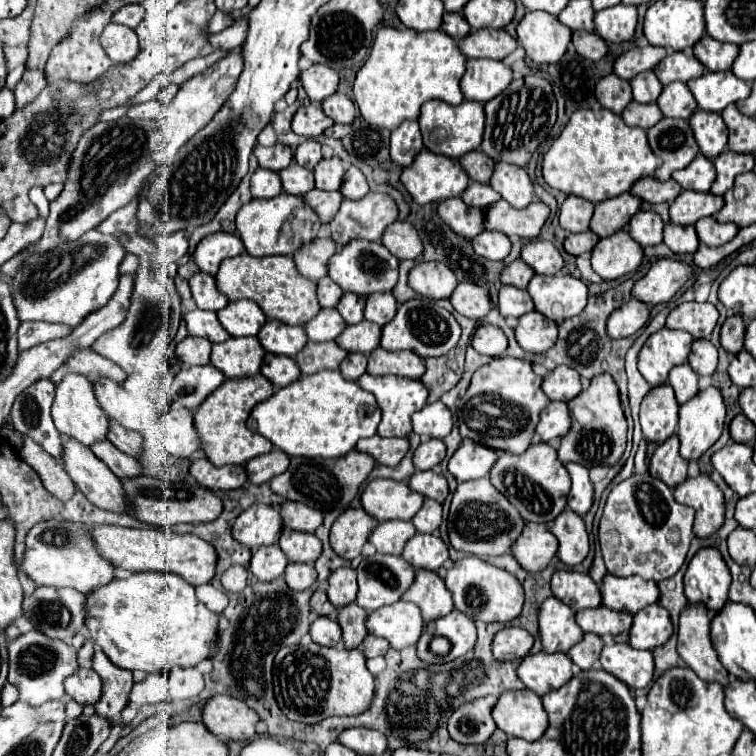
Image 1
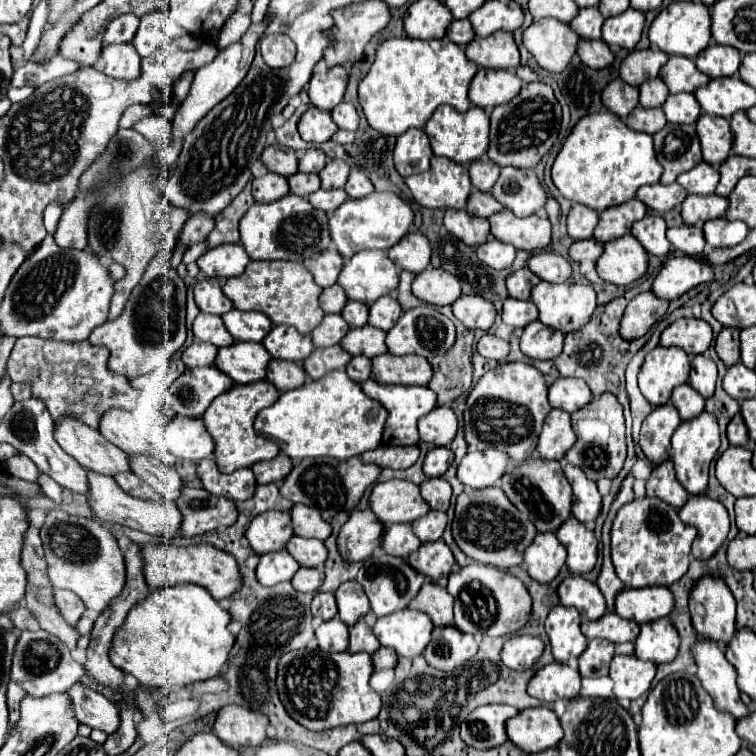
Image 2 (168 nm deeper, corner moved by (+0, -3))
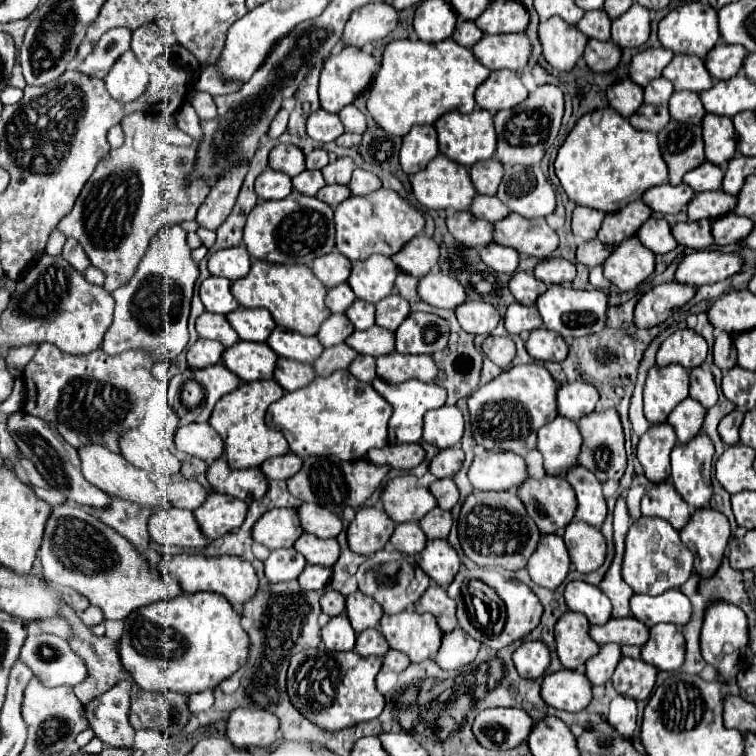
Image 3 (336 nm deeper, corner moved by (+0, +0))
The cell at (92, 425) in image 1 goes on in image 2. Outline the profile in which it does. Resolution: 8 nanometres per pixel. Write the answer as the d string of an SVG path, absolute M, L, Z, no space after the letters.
M62 418L62 422L56 424L56 440L66 454L90 472L104 476L130 472L130 458L126 454L110 446L98 430L90 430L74 418Z

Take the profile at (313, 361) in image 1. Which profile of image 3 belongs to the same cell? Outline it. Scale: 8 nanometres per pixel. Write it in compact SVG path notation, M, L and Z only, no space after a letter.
M340 343L340 345L334 345L334 347L326 347L322 351L322 355L314 361L314 371L316 375L320 377L326 377L330 375L332 371L338 371L338 369L348 369L350 363L356 359L356 351L352 347L348 347L346 343Z

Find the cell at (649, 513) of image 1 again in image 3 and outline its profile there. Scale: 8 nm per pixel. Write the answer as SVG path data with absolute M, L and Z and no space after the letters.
M638 517L632 521L626 535L626 551L622 561L622 577L634 589L634 593L660 595L668 589L680 587L692 573L694 555L682 543L678 531L658 517Z

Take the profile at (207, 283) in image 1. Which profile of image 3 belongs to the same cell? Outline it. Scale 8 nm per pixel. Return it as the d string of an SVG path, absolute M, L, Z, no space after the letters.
M210 275L208 279L204 279L200 285L200 297L202 297L204 307L210 313L226 315L226 313L238 309L238 301L230 293L230 281L224 277Z

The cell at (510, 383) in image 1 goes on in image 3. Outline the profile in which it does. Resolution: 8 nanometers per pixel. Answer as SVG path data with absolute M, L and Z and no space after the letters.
M542 363L518 365L510 371L502 371L498 377L468 397L474 441L484 449L502 449L526 455L536 447L538 429L558 415L556 389L558 383Z

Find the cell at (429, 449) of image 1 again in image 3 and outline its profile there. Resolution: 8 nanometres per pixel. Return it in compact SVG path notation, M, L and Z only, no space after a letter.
M458 445L448 447L448 449L440 449L434 455L434 459L430 461L430 473L438 479L454 477L454 473L462 467L462 461L464 461L464 451Z

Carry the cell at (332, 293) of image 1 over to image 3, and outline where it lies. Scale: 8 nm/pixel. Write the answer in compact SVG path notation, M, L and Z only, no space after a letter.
M342 283L338 287L328 289L328 293L326 293L326 307L332 313L344 313L354 299L356 299L356 295L350 289L350 285L348 283Z

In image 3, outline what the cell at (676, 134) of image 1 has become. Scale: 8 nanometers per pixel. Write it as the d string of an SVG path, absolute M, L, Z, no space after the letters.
M670 121L660 133L660 151L668 165L668 183L682 183L682 175L696 169L704 161L704 143L700 125Z

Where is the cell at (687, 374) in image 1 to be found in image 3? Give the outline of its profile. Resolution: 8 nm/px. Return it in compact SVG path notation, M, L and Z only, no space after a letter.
M686 397L678 407L674 407L668 423L674 427L678 441L688 443L702 429L704 415L706 415L706 409L702 407L702 403Z

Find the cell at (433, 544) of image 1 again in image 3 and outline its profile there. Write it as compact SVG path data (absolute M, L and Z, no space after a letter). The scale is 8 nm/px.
M446 539L428 541L426 547L418 555L414 555L414 559L418 567L422 567L422 571L426 571L426 575L430 575L430 579L438 585L450 585L460 567L458 553Z

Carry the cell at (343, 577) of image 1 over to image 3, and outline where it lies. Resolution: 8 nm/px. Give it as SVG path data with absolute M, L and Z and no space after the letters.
M360 591L346 597L346 615L354 627L356 633L376 627L382 617L382 607L368 595L362 595Z

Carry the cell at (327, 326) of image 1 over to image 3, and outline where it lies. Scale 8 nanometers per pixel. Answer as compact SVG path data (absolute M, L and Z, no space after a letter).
M338 313L338 315L330 315L322 323L322 327L320 327L320 331L318 331L316 337L320 339L320 343L324 347L332 347L332 345L342 343L352 331L354 331L354 325L348 321L348 317L342 315L342 313Z

